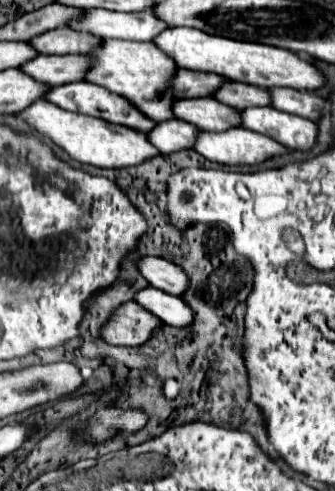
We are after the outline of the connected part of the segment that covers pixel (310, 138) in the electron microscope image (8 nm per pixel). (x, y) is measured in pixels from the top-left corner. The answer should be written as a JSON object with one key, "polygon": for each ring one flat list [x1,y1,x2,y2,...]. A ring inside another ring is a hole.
{"polygon":[[250,107,242,111,244,127,268,135,288,149,308,151,316,145,318,127,314,121,290,115,272,107]]}

